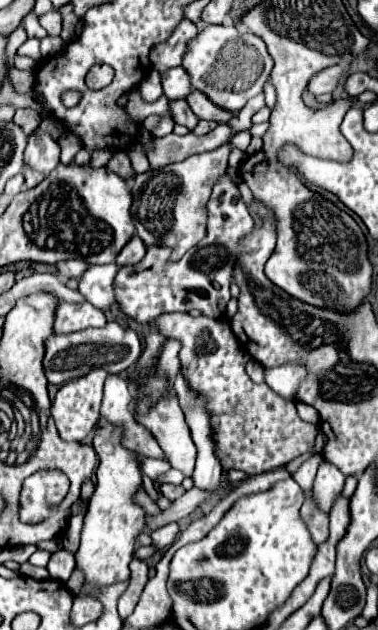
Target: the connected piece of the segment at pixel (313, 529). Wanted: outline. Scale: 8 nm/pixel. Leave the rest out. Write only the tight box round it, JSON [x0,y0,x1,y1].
[301,497,329,545]

